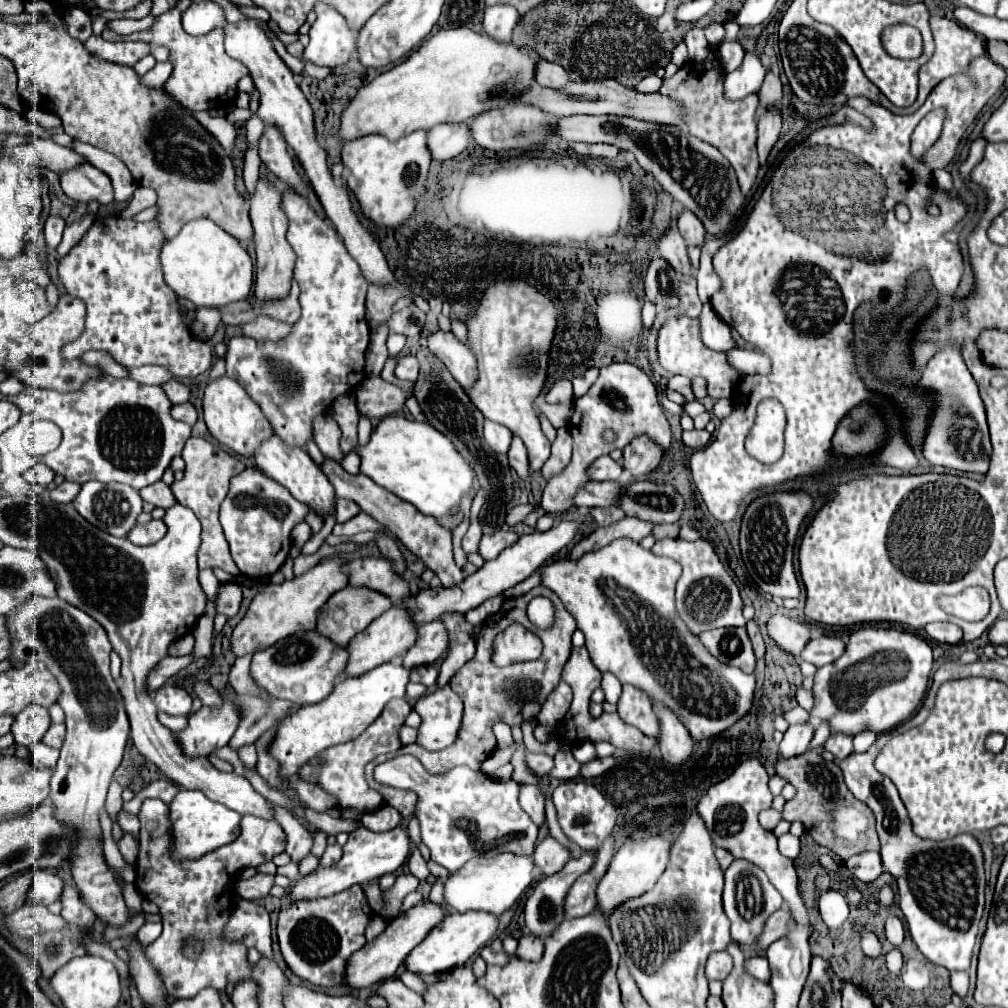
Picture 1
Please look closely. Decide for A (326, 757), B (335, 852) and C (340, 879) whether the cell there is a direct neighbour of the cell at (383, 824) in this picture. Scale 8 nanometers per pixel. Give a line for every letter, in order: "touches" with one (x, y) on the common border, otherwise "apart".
A: touches (374, 810)
B: apart
C: touches (377, 831)

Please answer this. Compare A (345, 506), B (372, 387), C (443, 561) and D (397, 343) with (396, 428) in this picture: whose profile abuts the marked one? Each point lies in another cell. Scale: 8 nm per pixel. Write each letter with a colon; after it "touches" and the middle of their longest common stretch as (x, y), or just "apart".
A: apart
B: touches (390, 414)
C: touches (398, 496)
D: apart

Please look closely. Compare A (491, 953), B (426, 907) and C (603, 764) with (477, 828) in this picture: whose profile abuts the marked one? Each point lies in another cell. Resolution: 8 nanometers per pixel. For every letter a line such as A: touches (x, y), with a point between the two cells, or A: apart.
A: apart
B: apart
C: apart

